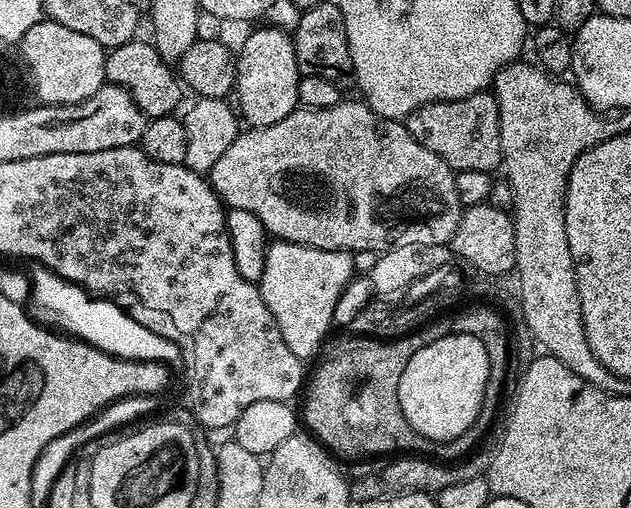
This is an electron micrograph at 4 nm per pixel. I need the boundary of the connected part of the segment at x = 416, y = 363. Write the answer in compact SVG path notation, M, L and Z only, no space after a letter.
M442 334L439 340L414 348L408 366L404 366L404 374L398 387L398 405L412 430L416 430L424 438L445 442L455 440L476 418L484 402L484 390L488 386L488 350L480 342L480 338L472 338L472 334Z

